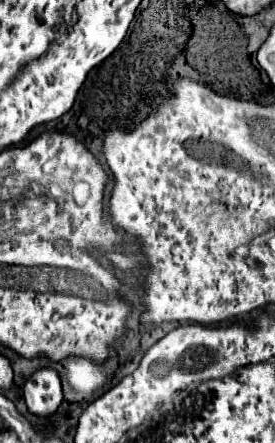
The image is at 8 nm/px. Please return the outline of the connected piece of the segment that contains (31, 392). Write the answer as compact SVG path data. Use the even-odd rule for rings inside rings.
M41 367L23 385L23 397L29 413L51 415L63 401L61 377L53 367Z

